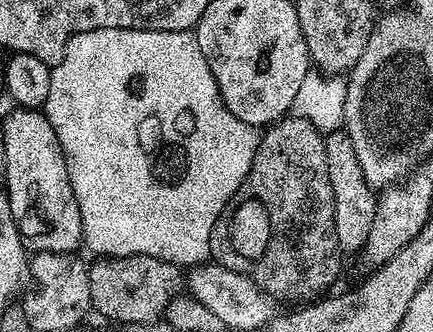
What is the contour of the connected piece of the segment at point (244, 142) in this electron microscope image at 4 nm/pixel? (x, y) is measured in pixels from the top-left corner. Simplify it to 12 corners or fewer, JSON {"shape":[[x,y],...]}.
{"shape":[[79,32],[50,69],[84,249],[182,268],[259,134],[196,33]]}

